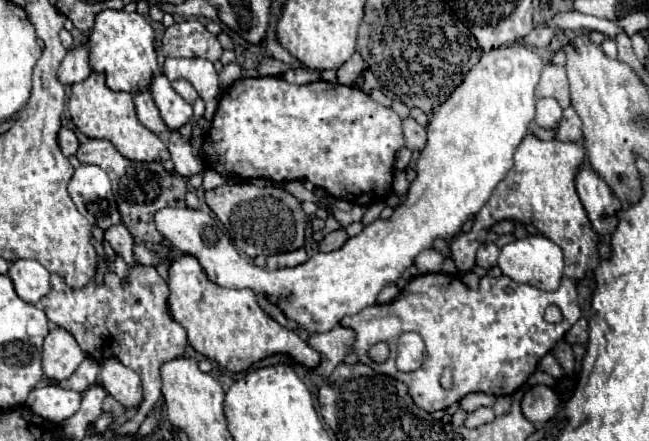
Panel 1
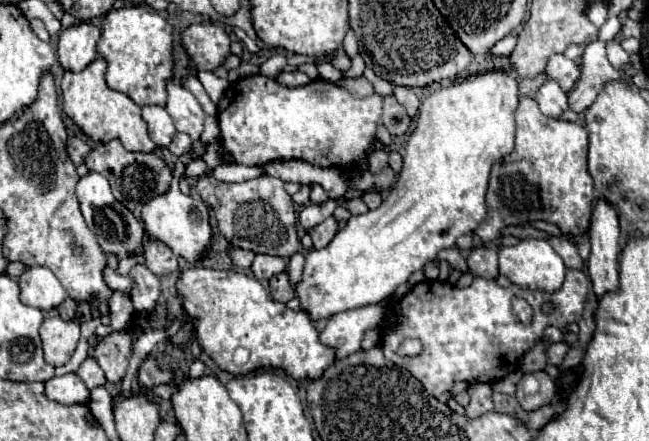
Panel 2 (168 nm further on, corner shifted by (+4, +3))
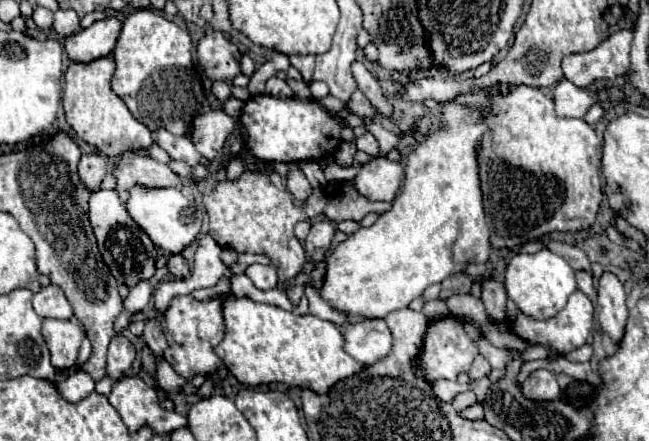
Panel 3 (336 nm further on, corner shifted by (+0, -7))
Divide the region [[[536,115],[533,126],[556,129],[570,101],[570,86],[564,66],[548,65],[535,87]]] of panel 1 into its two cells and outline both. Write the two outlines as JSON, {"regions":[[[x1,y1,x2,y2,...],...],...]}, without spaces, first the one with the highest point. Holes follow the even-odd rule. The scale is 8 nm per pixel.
{"regions":[[[548,65,544,68,535,87,535,97,557,100,561,109,570,106,570,86,564,66]],[[551,98,536,99,536,115,533,126,545,130,556,129,562,118,563,109,559,107,557,100]]]}

